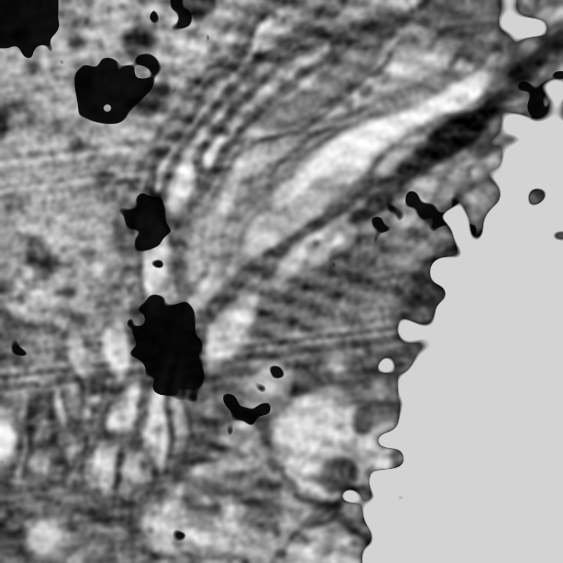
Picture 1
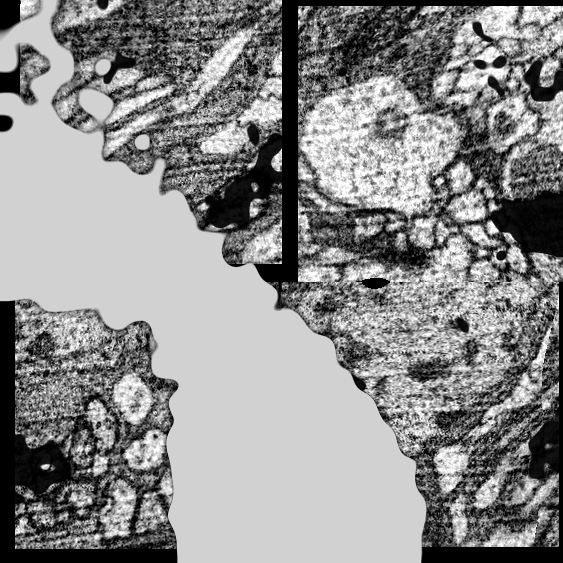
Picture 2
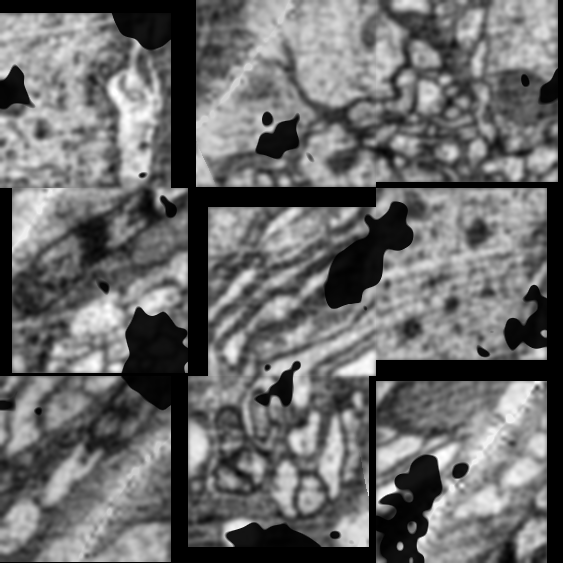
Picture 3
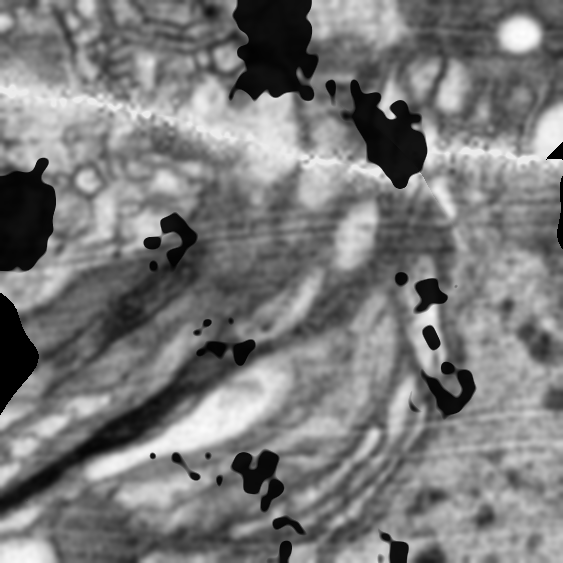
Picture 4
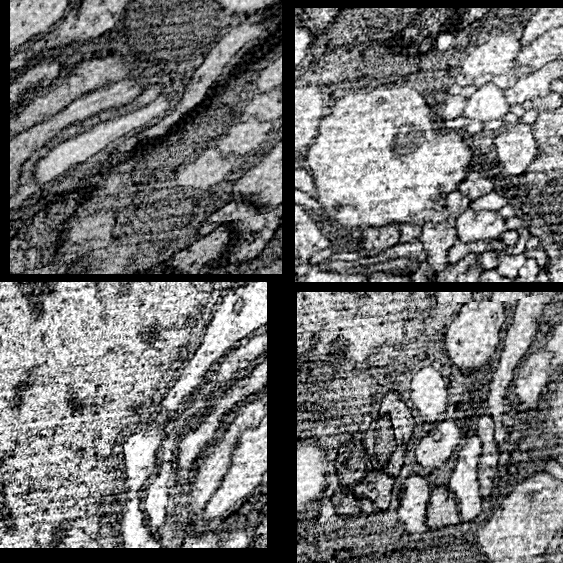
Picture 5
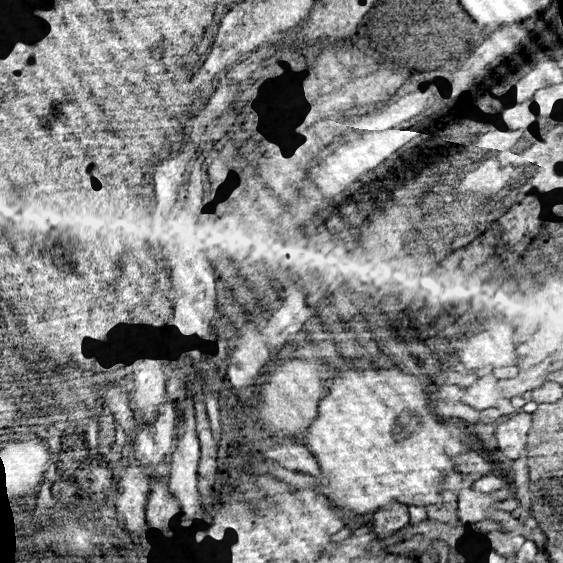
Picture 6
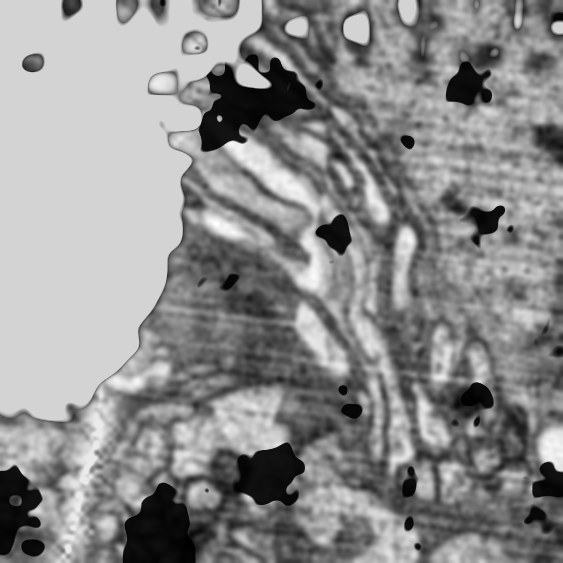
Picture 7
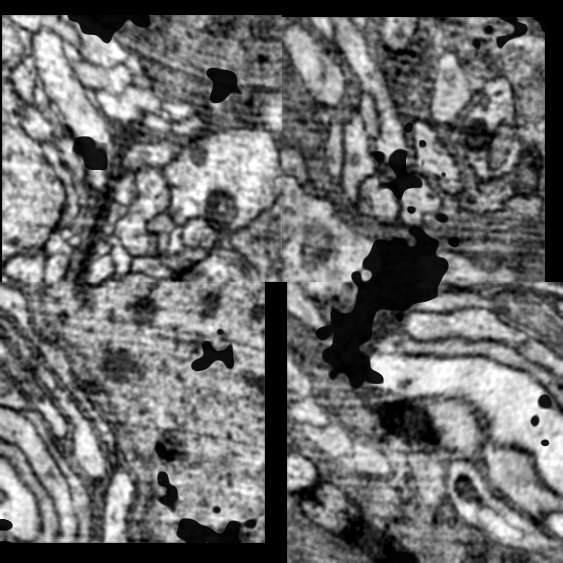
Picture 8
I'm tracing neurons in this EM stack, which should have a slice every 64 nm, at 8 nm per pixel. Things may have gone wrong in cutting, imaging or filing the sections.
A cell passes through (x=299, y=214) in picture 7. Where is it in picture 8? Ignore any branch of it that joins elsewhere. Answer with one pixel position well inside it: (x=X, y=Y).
(x=511, y=474)

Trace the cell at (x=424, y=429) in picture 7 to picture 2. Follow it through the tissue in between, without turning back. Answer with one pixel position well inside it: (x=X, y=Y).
(x=146, y=454)

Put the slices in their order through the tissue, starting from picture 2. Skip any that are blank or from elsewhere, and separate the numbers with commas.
2, 5, 6, 3, 4, 1, 8, 7

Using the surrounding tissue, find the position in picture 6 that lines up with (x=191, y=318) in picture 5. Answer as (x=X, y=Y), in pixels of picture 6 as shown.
(x=196, y=36)

